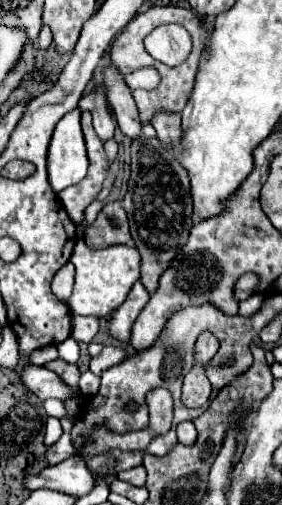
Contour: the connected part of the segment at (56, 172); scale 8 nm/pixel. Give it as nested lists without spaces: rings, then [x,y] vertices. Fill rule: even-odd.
[[[75,108],[63,116],[53,132],[49,154],[47,154],[47,174],[53,192],[77,184],[87,174],[87,150],[81,134],[81,110]]]

